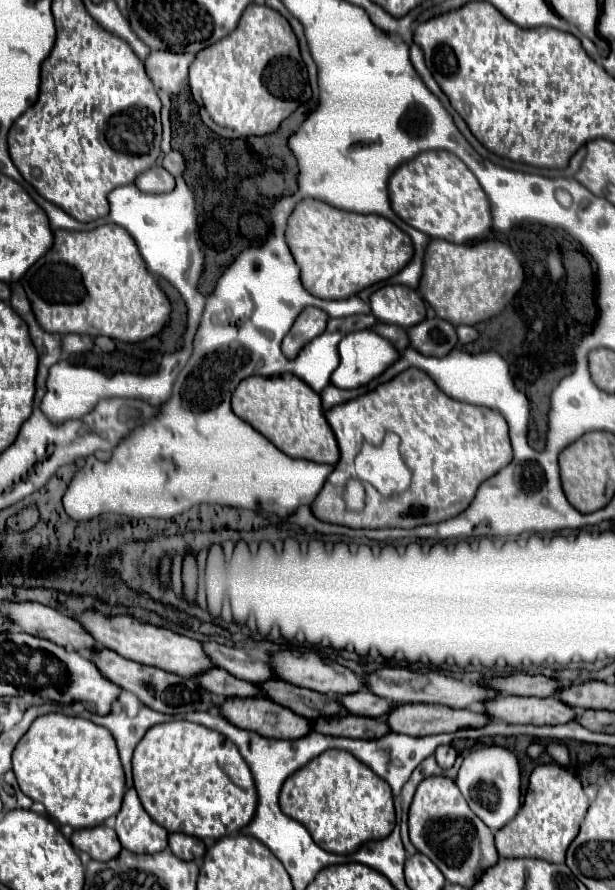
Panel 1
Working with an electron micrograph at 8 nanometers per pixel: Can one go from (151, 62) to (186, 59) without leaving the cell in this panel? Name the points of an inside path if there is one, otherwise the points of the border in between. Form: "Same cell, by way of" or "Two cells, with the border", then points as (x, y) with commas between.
Same cell, by way of (154, 60)

